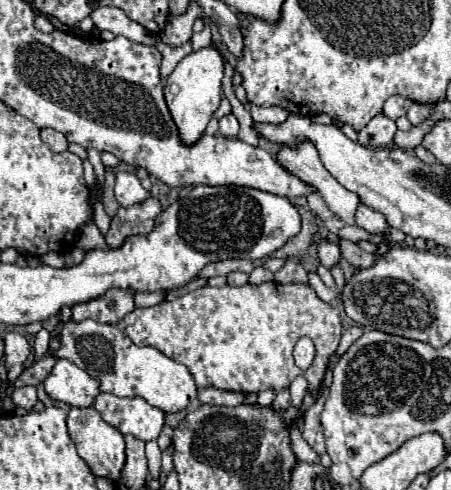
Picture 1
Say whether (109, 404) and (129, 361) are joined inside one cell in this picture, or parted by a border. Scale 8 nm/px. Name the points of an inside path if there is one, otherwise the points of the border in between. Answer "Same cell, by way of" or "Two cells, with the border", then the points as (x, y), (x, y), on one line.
Two cells, with the border (101, 392), (109, 392), (116, 396), (130, 398), (141, 396), (148, 404), (165, 412), (165, 415)

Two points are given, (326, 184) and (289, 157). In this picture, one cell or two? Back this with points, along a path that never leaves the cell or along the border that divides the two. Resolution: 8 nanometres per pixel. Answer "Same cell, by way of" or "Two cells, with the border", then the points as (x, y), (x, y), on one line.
Same cell, by way of (308, 171)

